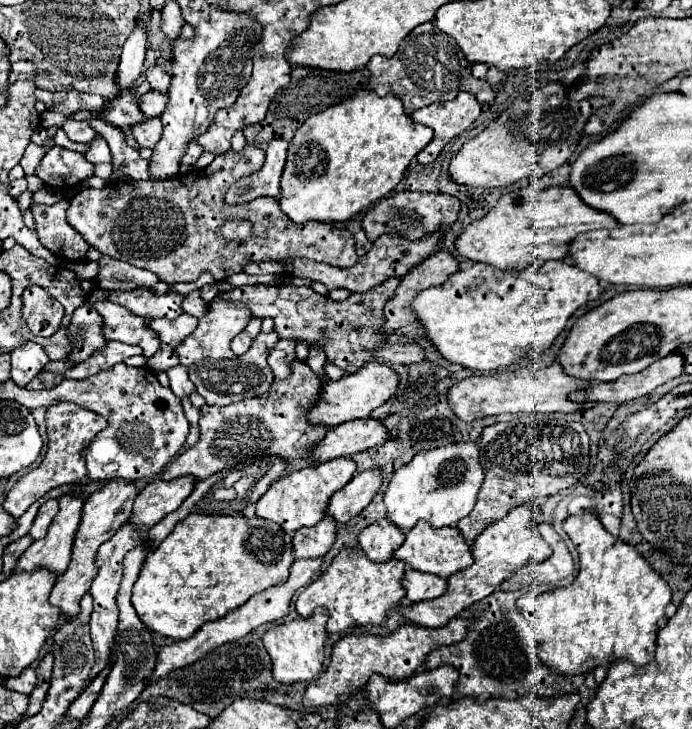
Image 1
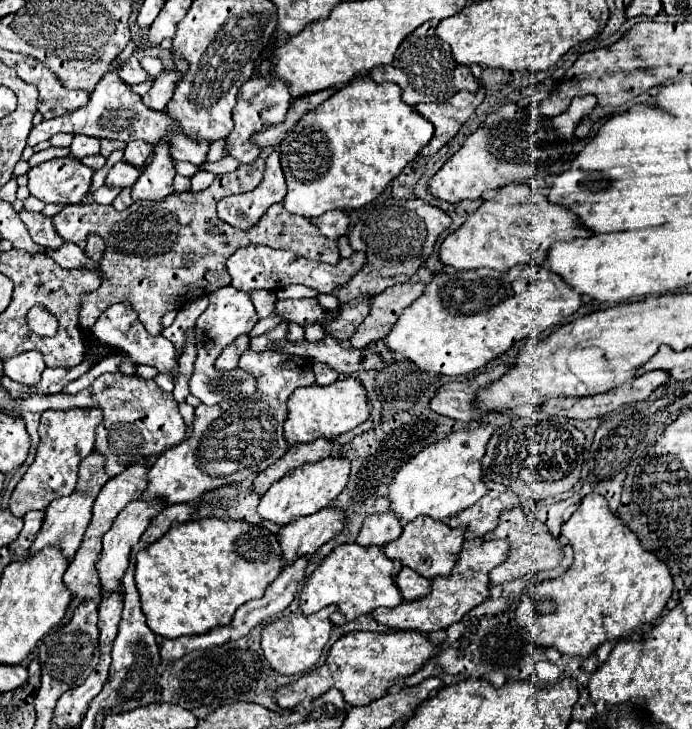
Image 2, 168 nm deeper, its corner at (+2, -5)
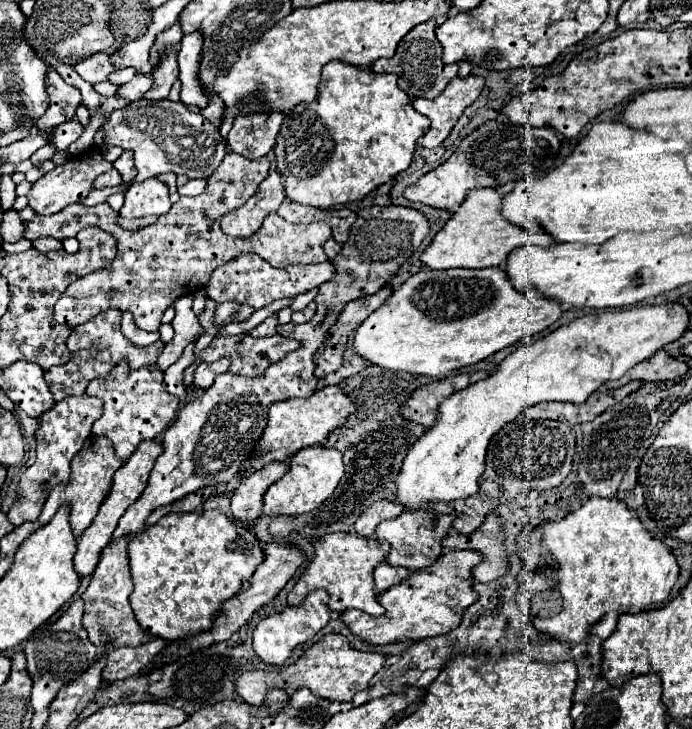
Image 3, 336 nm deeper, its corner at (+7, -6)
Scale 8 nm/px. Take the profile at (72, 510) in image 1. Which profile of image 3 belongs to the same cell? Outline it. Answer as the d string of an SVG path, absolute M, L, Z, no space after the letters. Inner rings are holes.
M90 435L86 439L86 443L82 445L82 449L78 451L78 455L72 459L72 475L70 475L70 481L68 483L62 483L58 487L52 489L50 497L46 499L44 503L44 509L38 517L38 525L46 525L54 515L56 511L62 507L62 505L68 505L70 507L70 525L72 525L72 533L76 539L80 539L80 535L86 531L86 527L92 523L92 519L96 517L98 513L98 507L100 503L104 501L106 493L108 493L108 487L112 483L112 475L114 471L122 465L122 461L116 459L114 455L114 447L112 443L108 443L108 439L104 437L98 437L98 435Z

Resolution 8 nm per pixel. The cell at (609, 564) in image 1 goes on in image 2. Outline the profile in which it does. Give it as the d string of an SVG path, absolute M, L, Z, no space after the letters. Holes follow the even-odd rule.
M599 494L583 498L579 510L563 524L561 534L573 548L573 564L563 576L531 588L533 596L547 596L557 604L555 612L537 618L543 626L537 642L555 646L561 654L589 656L605 640L643 636L641 628L657 622L671 598L673 578L667 564L641 546Z

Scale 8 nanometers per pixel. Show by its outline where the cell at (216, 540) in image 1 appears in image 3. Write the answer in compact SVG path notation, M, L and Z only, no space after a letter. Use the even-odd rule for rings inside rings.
M202 511L202 513L168 513L164 515L156 525L144 529L142 533L136 533L130 543L128 543L128 555L130 555L130 573L132 573L132 581L134 581L134 591L130 595L130 605L134 609L136 621L140 623L140 627L154 635L154 637L162 637L166 641L178 641L178 639L186 639L188 635L196 635L200 631L208 631L208 627L212 627L216 615L220 613L220 607L224 601L236 597L242 591L242 583L250 581L256 567L264 561L264 551L260 549L260 541L256 539L256 535L250 529L244 529L242 525L232 523L224 513L220 511Z

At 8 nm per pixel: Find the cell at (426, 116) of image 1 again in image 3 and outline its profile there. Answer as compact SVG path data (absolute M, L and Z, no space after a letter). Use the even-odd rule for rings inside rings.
M468 75L466 79L456 77L436 99L414 99L412 105L418 113L430 119L430 129L424 137L418 139L418 145L424 149L436 149L450 135L452 127L464 113L468 105L472 105L484 87L484 79L476 75Z

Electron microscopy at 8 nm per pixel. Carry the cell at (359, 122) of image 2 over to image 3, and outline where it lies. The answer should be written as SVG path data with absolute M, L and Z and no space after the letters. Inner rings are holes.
M342 61L326 63L322 69L322 81L318 97L312 103L302 103L286 113L280 135L274 145L278 171L286 183L286 197L300 205L312 205L318 209L330 209L336 205L364 199L372 189L394 179L400 171L408 169L416 139L428 131L428 117L414 111L410 97L398 87L396 75L376 75ZM374 79L372 83L362 83Z

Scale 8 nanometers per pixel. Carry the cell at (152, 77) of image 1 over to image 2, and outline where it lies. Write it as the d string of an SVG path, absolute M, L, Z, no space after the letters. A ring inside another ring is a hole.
M137 56L129 58L123 66L119 66L119 60L115 60L115 62L113 62L113 66L111 66L109 70L111 70L111 72L113 72L113 70L117 70L119 78L121 78L125 84L139 84L139 82L145 82L145 80L149 78L149 74L141 68L141 64L139 64Z

